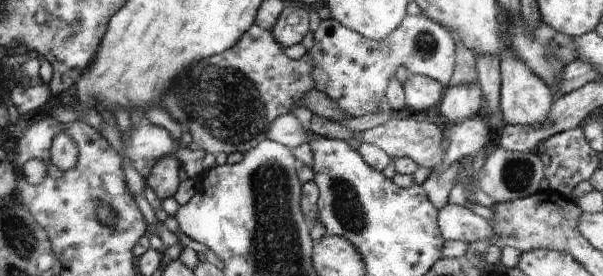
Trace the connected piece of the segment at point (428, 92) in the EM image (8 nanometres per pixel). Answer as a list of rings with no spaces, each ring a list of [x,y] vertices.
[[[409,74],[402,84],[405,95],[405,106],[413,111],[427,110],[435,106],[445,87],[435,79],[425,75]]]

